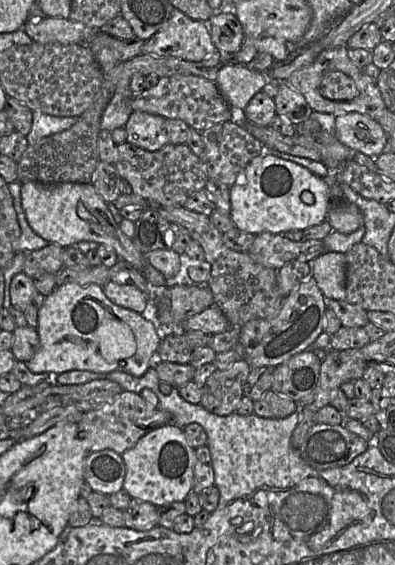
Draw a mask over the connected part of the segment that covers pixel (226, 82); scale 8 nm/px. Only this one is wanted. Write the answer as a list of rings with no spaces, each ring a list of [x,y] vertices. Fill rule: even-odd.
[[[246,67],[222,68],[215,84],[231,108],[244,110],[254,95],[261,92],[266,80],[259,72]]]

